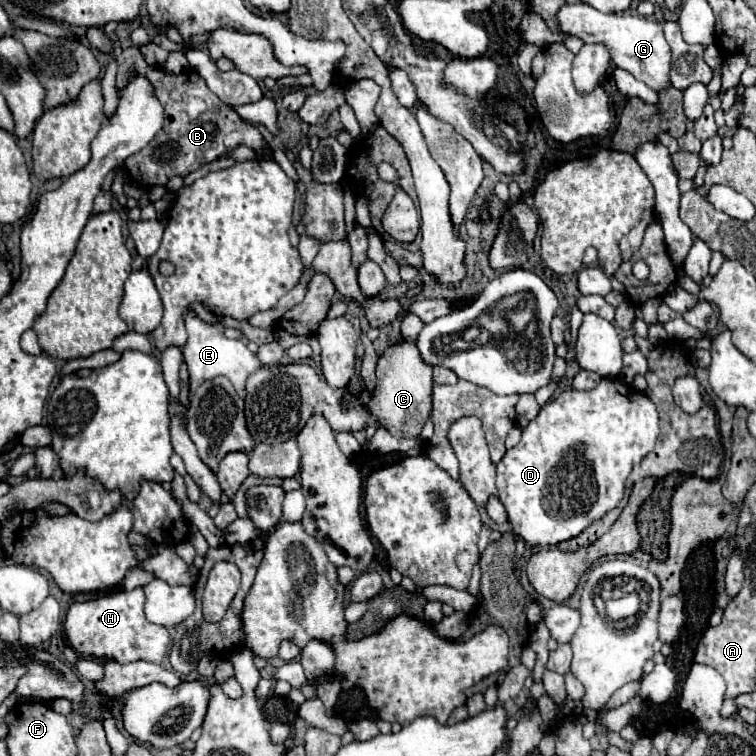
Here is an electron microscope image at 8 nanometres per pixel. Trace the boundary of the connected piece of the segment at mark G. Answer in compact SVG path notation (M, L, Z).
M565 4L557 12L561 32L581 38L585 44L605 44L611 60L645 82L655 92L671 86L671 48L663 36L663 20L651 20L635 14L605 14L587 4Z

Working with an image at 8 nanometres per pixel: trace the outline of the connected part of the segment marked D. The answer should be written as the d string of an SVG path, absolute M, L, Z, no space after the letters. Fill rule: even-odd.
M603 378L599 386L589 392L563 390L555 400L541 406L537 418L523 428L521 442L507 450L497 462L499 500L507 510L513 532L531 546L557 546L567 538L579 536L591 522L603 518L603 514L619 506L625 494L627 476L631 474L633 466L653 450L657 436L659 412L655 404L647 396L631 390L631 386L625 386L619 378ZM619 388L629 388L629 398L621 394ZM583 450L595 450L595 464L585 460Z

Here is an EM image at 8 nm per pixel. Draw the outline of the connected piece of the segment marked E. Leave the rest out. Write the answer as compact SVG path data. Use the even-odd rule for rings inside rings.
M189 314L185 318L185 330L187 330L187 344L183 348L185 362L189 366L189 392L195 392L207 378L225 376L235 386L237 394L245 396L245 380L249 374L261 368L261 362L251 354L251 350L241 340L229 340L223 336L221 324L207 324L197 314Z

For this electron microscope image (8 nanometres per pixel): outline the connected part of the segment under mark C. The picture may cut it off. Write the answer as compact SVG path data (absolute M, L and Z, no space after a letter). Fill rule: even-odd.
M413 340L391 346L377 362L377 386L369 400L369 412L377 418L379 426L395 438L419 438L425 420L431 414L433 366L425 364Z

